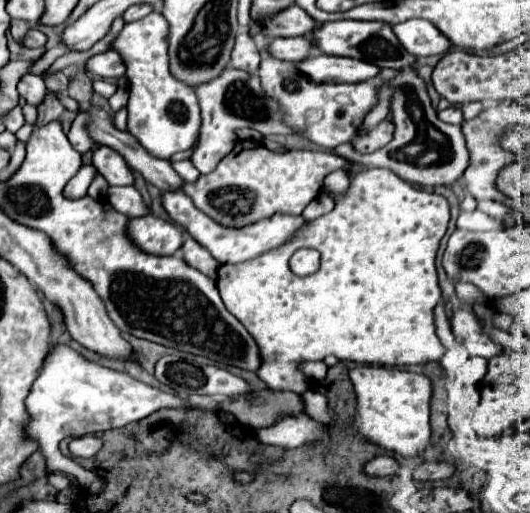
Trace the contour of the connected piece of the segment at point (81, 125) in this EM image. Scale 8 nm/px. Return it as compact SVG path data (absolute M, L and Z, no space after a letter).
M79 112L71 130L67 132L67 138L75 150L83 154L84 149L93 149L96 146L95 140L91 138L89 130L87 130L87 122L89 122L89 114Z

